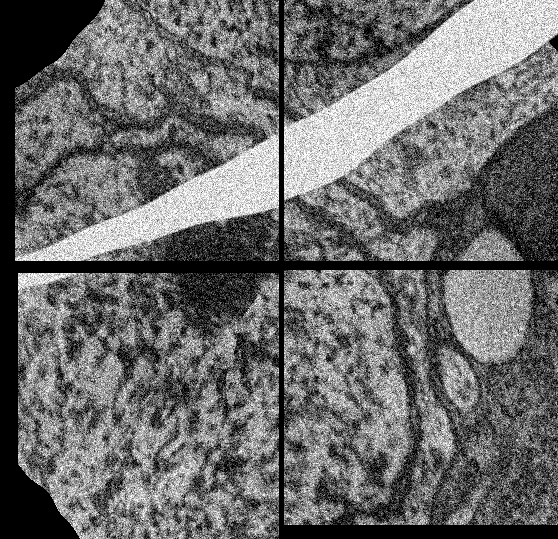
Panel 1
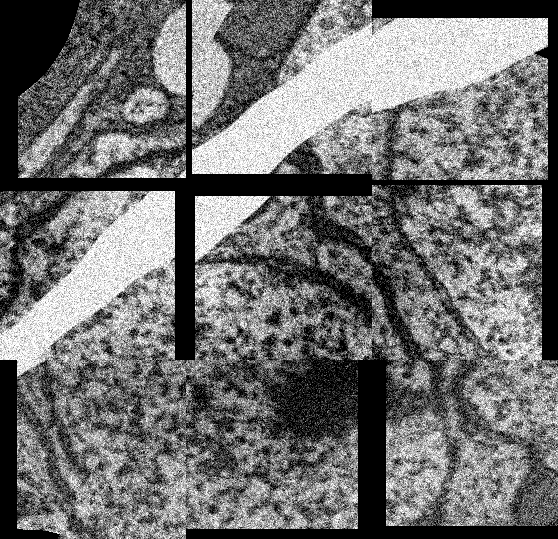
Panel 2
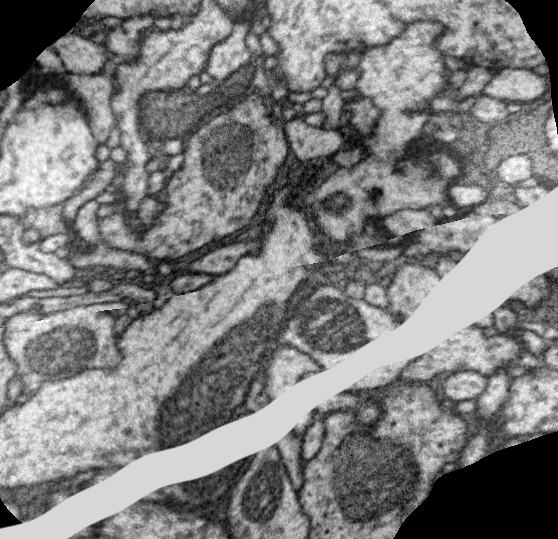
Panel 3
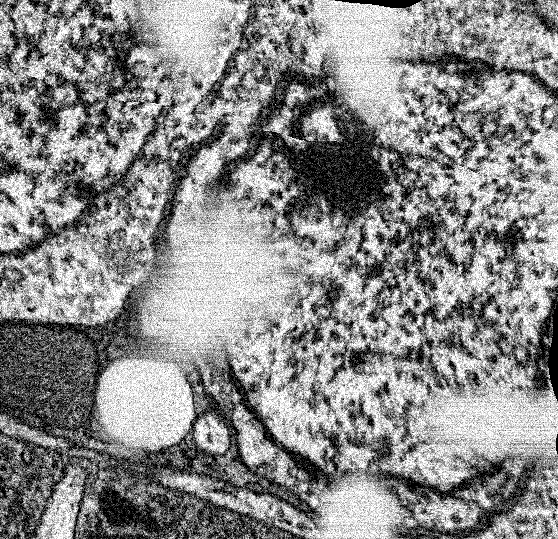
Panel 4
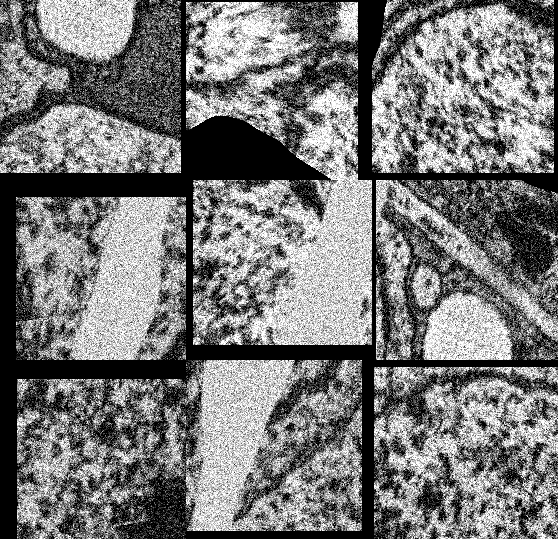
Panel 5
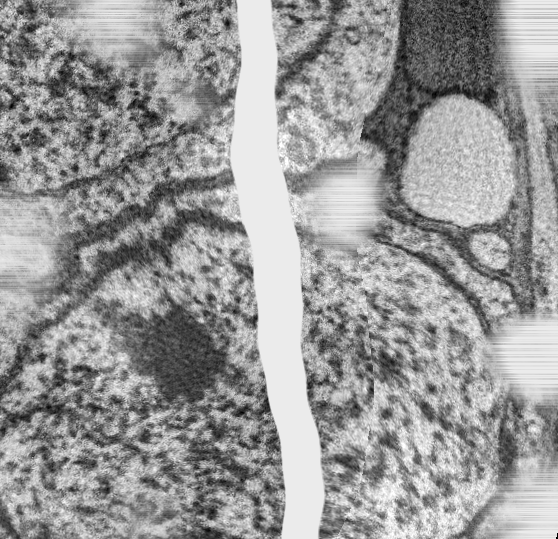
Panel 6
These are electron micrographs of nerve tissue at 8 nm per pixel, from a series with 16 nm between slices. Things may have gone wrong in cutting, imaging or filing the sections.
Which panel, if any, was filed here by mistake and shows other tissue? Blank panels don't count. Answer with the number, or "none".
3

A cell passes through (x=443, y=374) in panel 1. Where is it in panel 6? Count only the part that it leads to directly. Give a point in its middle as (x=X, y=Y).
(x=493, y=250)

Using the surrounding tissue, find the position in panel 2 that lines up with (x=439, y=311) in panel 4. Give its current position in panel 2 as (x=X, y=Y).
(x=163, y=459)

